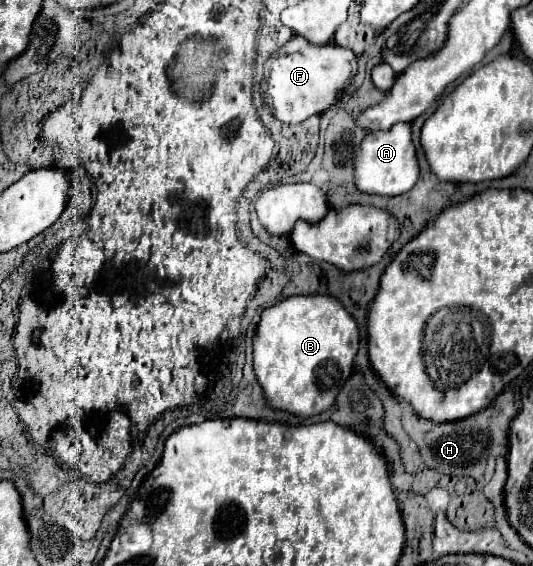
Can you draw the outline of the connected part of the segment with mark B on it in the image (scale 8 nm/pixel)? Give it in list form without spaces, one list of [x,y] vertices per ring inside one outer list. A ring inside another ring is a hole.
[[[297,295],[283,299],[273,307],[267,307],[261,313],[261,321],[253,337],[253,371],[265,393],[267,405],[299,417],[323,413],[335,403],[337,393],[349,379],[357,347],[359,347],[359,333],[355,319],[345,311],[345,307],[339,301],[335,301],[335,297]]]

